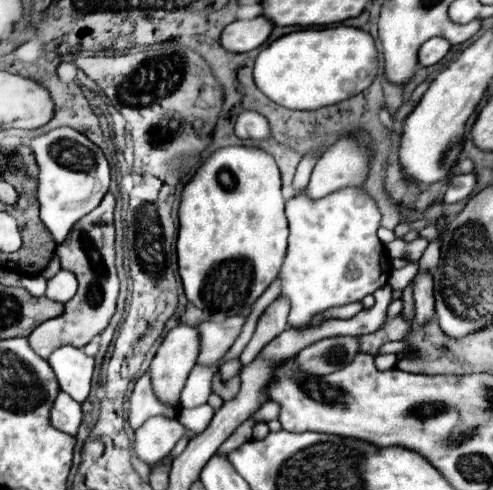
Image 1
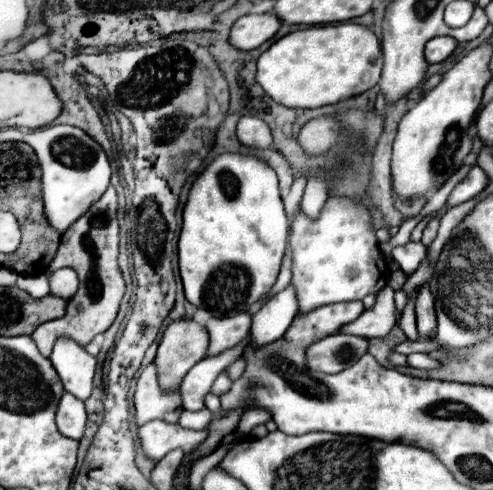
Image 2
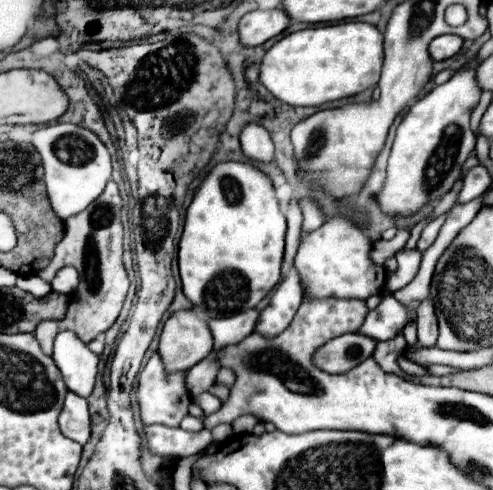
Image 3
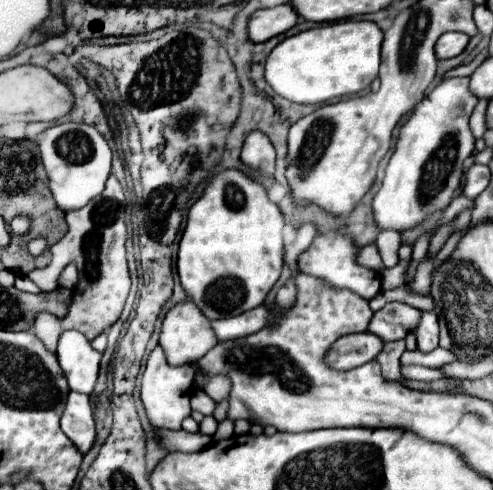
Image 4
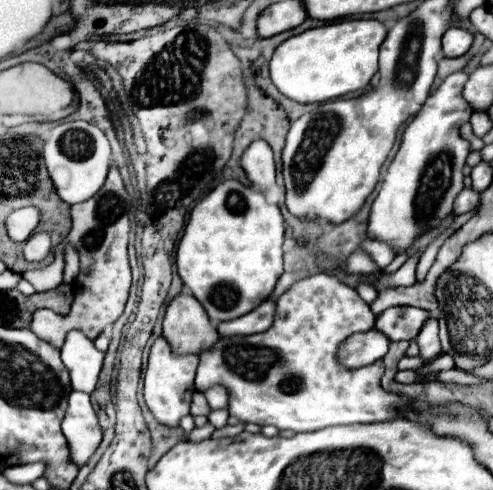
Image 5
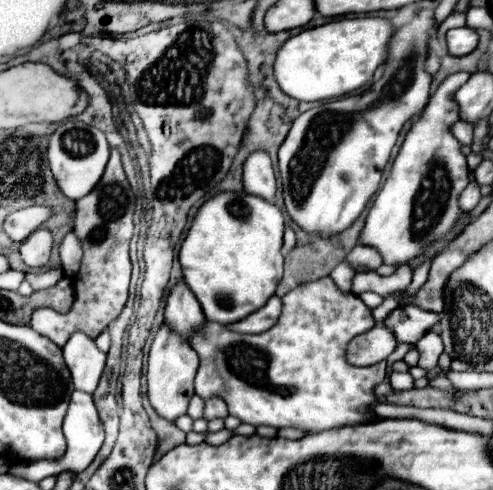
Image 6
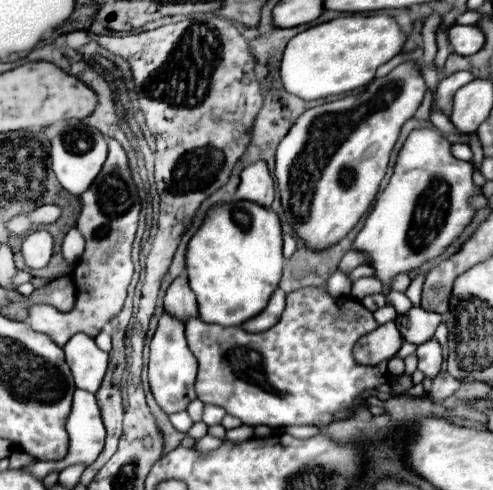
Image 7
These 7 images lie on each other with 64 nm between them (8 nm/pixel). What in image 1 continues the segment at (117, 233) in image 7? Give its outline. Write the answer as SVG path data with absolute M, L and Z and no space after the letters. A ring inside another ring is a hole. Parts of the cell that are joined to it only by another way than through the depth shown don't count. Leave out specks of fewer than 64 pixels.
M108 192L100 206L94 208L90 214L86 214L82 220L78 220L72 226L72 232L68 234L68 238L56 248L56 254L60 258L60 266L64 270L70 270L76 274L78 278L78 292L72 300L68 300L64 306L64 314L42 322L38 328L34 328L34 332L28 336L32 350L42 356L48 358L60 344L72 344L76 348L86 346L96 334L100 334L110 318L116 312L116 300L118 300L118 292L120 292L120 280L116 274L116 252L114 252L114 238L116 238L116 230L114 230L114 196L112 192Z

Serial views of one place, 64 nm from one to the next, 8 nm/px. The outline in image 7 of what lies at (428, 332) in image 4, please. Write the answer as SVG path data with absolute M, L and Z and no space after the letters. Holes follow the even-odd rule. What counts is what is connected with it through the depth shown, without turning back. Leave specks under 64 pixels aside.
M428 340L428 344L418 346L418 370L426 378L436 378L442 366L442 350L436 340Z

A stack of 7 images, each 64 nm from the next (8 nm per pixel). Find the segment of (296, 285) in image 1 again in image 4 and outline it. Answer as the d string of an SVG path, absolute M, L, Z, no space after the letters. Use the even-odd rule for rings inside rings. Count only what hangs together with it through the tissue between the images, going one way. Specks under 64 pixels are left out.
M328 232L322 236L316 236L314 242L304 250L298 258L300 268L304 268L304 274L320 276L322 280L328 280L328 284L336 288L348 288L362 296L364 300L372 300L380 292L380 274L368 268L362 268L356 264L356 252L358 248L352 248L348 244L348 236L336 236L336 232Z

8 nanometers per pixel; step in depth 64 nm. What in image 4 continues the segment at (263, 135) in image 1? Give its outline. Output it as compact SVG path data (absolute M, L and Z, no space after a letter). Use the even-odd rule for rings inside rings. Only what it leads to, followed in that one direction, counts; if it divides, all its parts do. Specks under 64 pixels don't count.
M252 132L242 148L242 162L262 176L274 176L274 148L272 142L262 132Z

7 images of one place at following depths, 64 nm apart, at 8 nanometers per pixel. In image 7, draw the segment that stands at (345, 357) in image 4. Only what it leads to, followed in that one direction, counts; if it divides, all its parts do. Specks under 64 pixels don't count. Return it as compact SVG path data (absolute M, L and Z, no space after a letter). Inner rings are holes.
M388 322L378 326L374 332L370 332L370 336L364 336L356 344L354 356L356 362L360 364L380 364L382 360L390 360L392 356L396 356L402 344L404 338L400 330L396 328L394 322Z

